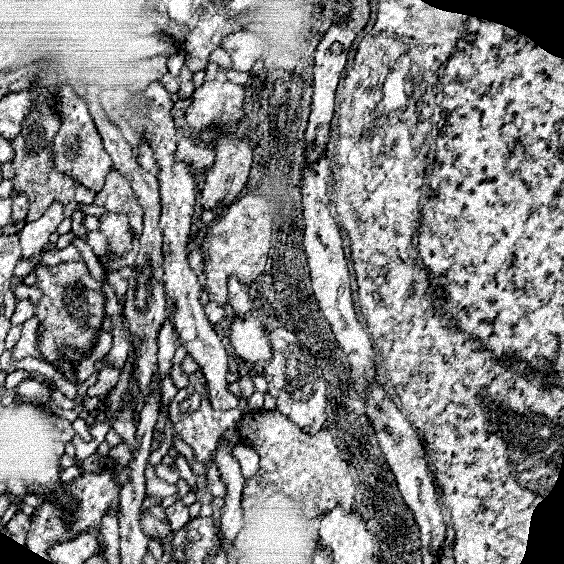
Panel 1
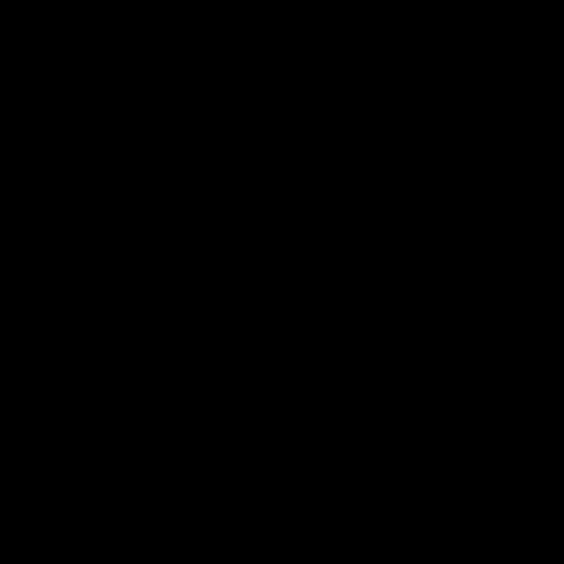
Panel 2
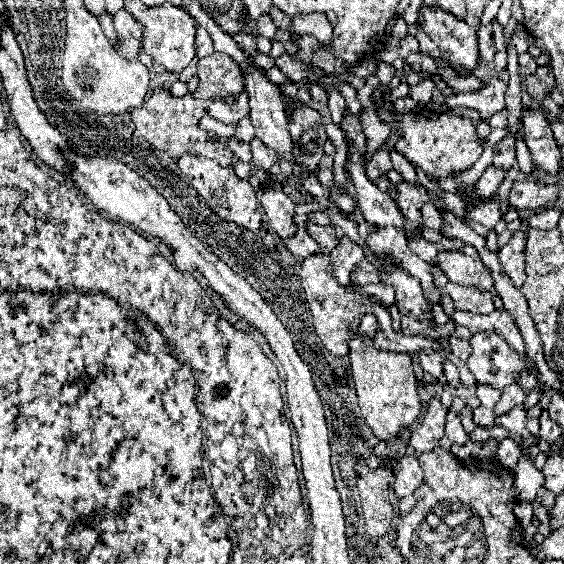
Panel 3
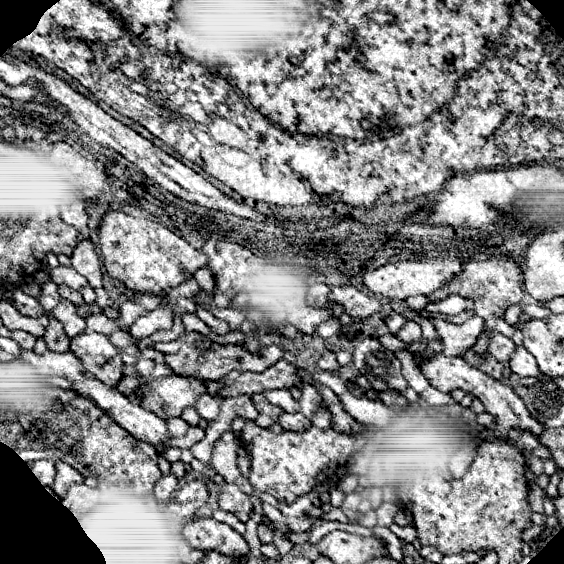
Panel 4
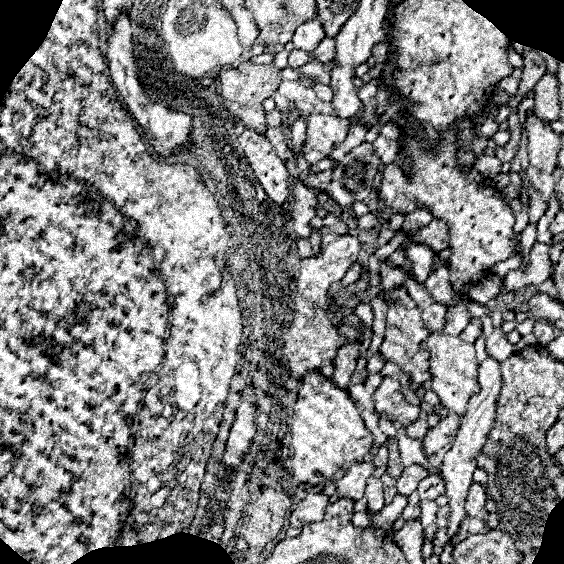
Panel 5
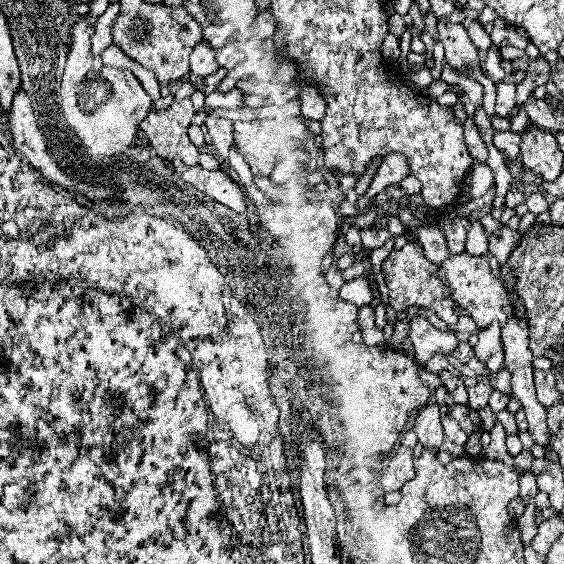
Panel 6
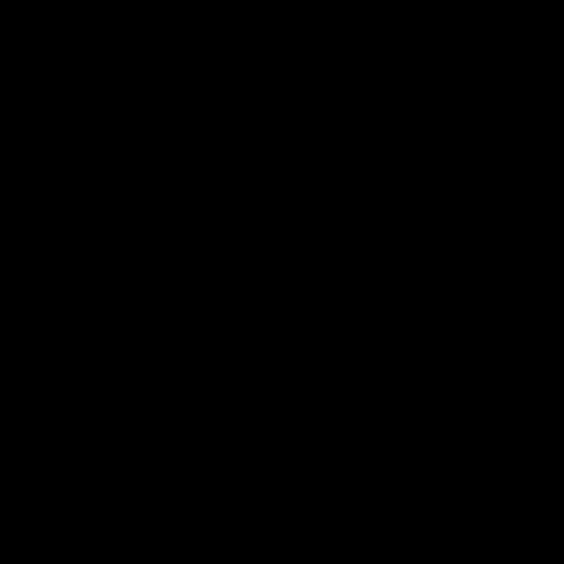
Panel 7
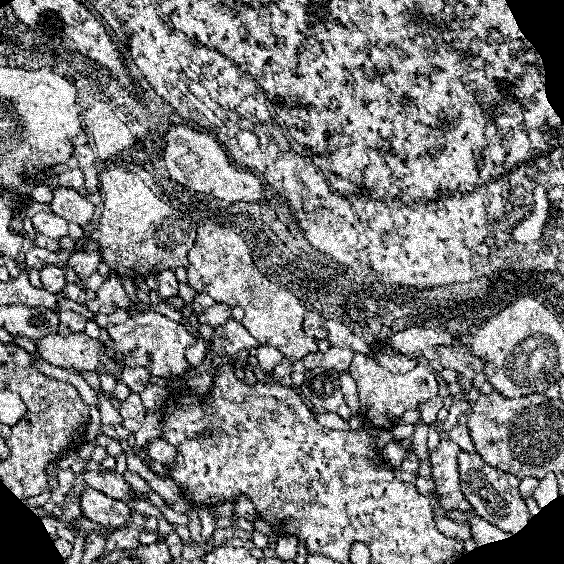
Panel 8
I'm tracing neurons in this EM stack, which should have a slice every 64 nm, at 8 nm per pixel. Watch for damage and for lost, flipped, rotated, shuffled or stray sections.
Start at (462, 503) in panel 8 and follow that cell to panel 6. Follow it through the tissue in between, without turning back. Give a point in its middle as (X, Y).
(228, 56)

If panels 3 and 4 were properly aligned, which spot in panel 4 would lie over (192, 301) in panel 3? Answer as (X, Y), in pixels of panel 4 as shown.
(346, 179)

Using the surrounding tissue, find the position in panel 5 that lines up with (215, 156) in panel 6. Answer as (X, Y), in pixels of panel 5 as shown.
(276, 131)

